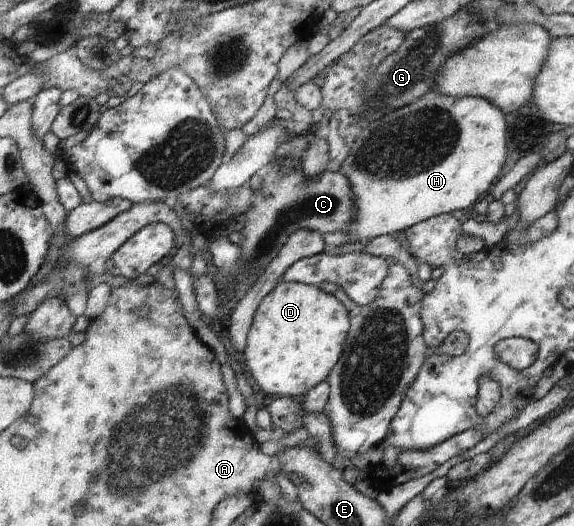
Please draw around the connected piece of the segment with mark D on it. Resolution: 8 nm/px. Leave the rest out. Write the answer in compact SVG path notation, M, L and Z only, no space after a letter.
M283 281L259 305L242 360L267 394L305 396L337 366L349 332L350 312L335 295L315 285Z

